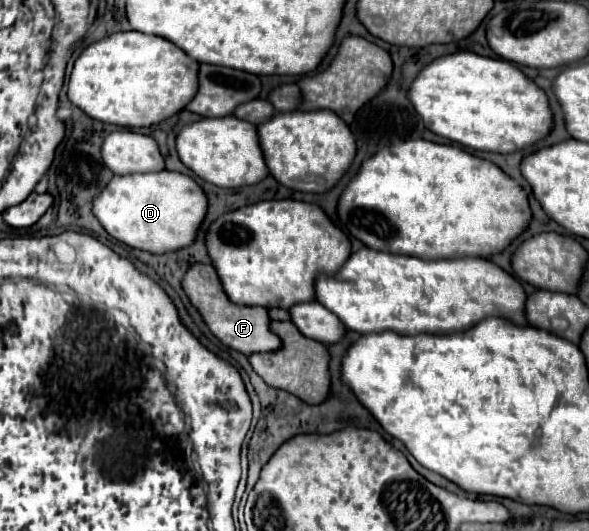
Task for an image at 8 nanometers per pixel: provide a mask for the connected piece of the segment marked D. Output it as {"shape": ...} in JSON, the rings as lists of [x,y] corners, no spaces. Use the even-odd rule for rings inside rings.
{"shape":[[[160,171],[160,173],[136,173],[120,177],[116,175],[110,185],[96,197],[94,203],[94,215],[102,223],[102,227],[116,237],[118,241],[142,249],[148,253],[168,253],[186,249],[196,241],[196,233],[208,213],[208,197],[204,189],[188,175],[174,173],[174,171]]]}

